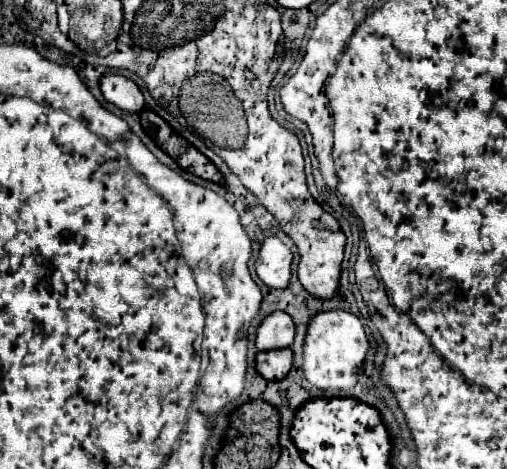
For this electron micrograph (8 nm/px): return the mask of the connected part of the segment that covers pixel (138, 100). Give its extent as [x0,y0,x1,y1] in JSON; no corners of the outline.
[100,75,146,113]

